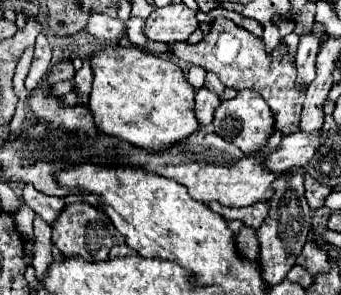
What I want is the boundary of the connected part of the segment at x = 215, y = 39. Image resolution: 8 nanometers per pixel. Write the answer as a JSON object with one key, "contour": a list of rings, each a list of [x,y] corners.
{"contour":[[[217,18],[201,42],[197,44],[177,42],[171,46],[171,52],[189,64],[197,64],[197,66],[203,66],[205,70],[217,72],[225,86],[231,86],[235,90],[241,90],[241,88],[257,90],[261,98],[269,104],[275,116],[275,132],[281,132],[283,136],[287,136],[301,130],[299,114],[305,100],[305,90],[297,86],[297,66],[285,42],[277,44],[273,52],[267,54],[263,38],[251,34],[249,30],[237,26],[235,22],[227,18]]]}

